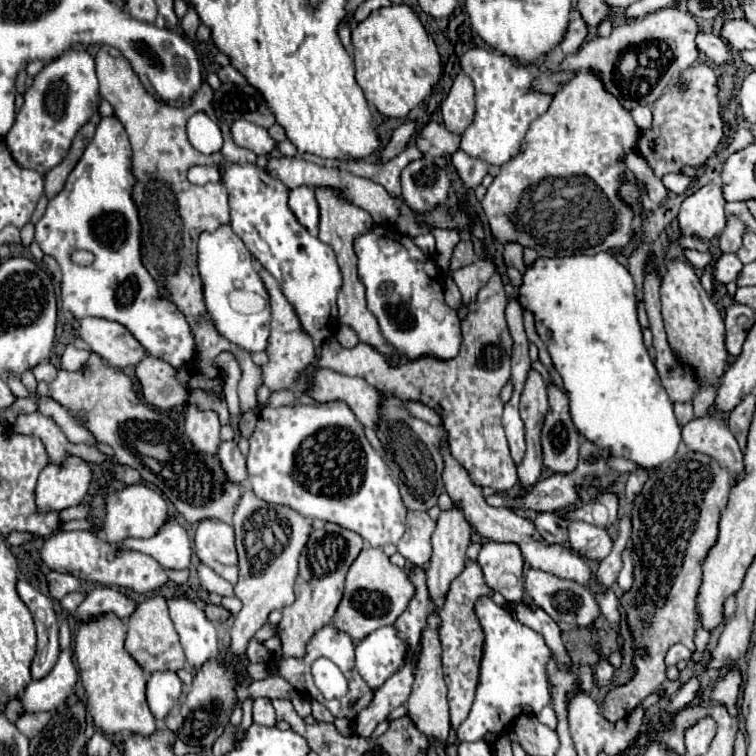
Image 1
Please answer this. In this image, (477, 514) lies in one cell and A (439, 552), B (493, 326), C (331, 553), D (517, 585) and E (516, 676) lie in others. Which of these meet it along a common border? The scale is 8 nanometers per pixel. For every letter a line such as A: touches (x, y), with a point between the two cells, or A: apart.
A: touches (463, 513)
B: touches (462, 466)
C: apart
D: touches (510, 541)
E: apart

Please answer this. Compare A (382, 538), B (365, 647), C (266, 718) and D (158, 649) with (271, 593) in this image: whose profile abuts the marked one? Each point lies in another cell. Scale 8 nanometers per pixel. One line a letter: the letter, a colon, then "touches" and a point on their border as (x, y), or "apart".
A: touches (281, 505)
B: apart
C: apart
D: apart

